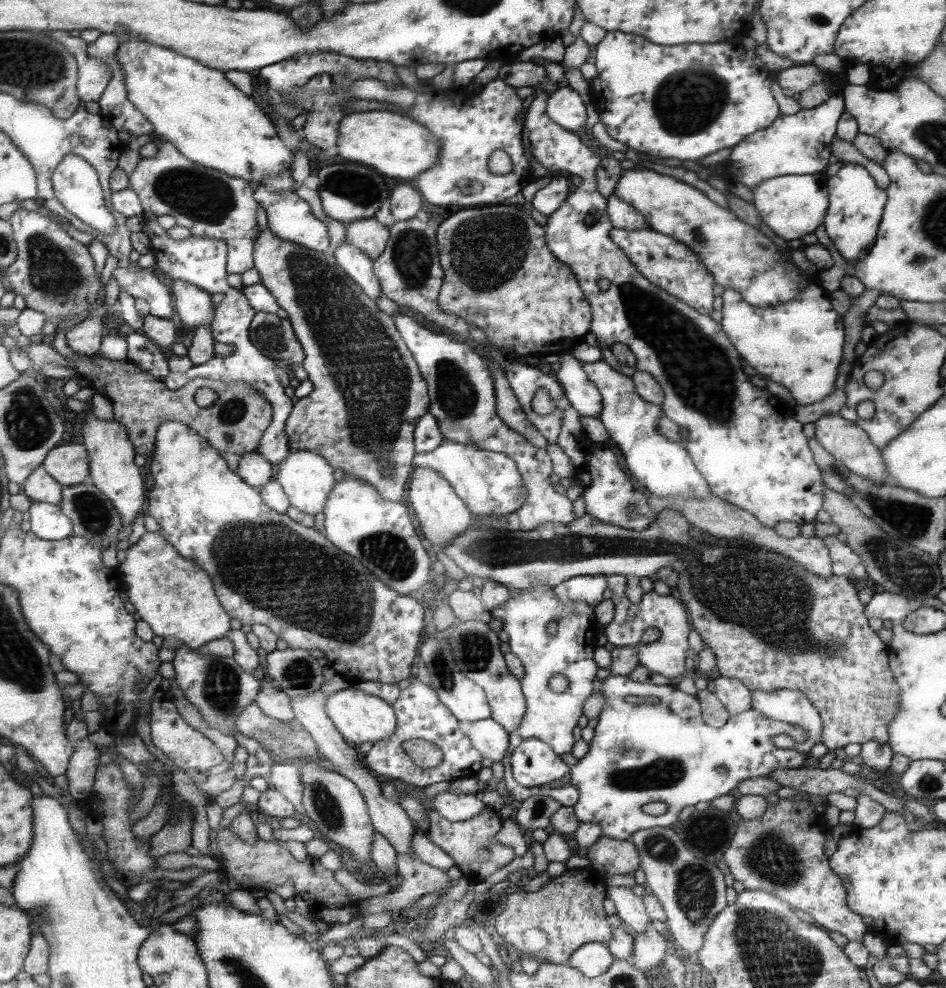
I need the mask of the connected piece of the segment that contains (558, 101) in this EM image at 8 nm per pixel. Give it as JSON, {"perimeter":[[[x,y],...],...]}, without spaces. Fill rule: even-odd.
{"perimeter":[[[565,86],[551,92],[551,98],[547,104],[549,104],[547,106],[549,116],[563,128],[573,132],[585,124],[585,104],[573,88]]]}

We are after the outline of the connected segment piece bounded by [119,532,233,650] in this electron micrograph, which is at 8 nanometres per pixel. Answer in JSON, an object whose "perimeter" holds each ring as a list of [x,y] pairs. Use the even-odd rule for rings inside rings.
{"perimeter":[[[145,532],[137,544],[127,548],[125,562],[119,564],[119,572],[123,574],[129,602],[135,604],[139,616],[153,626],[159,636],[157,640],[173,636],[193,650],[201,650],[201,646],[229,636],[233,616],[221,604],[213,578],[201,566],[181,556],[177,546],[161,532]]]}

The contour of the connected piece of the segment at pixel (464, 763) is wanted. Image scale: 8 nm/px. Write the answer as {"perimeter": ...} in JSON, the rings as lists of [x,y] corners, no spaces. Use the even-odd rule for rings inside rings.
{"perimeter":[[[413,676],[411,686],[401,692],[401,698],[397,700],[397,704],[393,704],[393,710],[397,714],[397,732],[387,740],[377,742],[373,746],[373,750],[369,754],[365,754],[365,764],[369,770],[373,770],[373,774],[383,776],[385,780],[389,780],[389,778],[403,780],[403,782],[415,784],[419,788],[479,776],[479,772],[483,770],[485,758],[481,756],[479,750],[473,748],[473,738],[469,738],[469,732],[465,734],[461,730],[459,720],[451,714],[449,706],[445,706],[445,702],[441,702],[441,694],[437,694],[437,690],[433,690],[433,686],[429,686],[421,678]],[[407,740],[425,740],[425,742],[437,744],[443,752],[443,764],[437,768],[431,768],[431,770],[415,766],[411,756],[405,752]]]}

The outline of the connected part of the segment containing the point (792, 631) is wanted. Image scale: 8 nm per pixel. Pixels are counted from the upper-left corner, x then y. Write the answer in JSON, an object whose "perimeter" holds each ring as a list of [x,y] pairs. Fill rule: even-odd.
{"perimeter":[[[665,508],[659,512],[657,522],[649,528],[645,528],[643,532],[631,532],[631,530],[623,530],[617,526],[607,526],[601,524],[599,520],[591,518],[591,516],[581,516],[573,522],[545,522],[535,530],[505,530],[505,528],[493,528],[493,526],[471,526],[465,534],[453,538],[449,544],[441,544],[435,550],[443,552],[449,560],[453,560],[465,574],[469,574],[469,578],[479,576],[485,582],[493,580],[499,584],[509,586],[511,590],[527,590],[527,588],[535,588],[537,584],[553,584],[553,586],[561,586],[567,580],[573,578],[581,578],[581,576],[601,576],[601,574],[613,574],[613,576],[637,576],[641,578],[649,578],[653,572],[659,572],[661,568],[673,568],[679,574],[677,580],[677,594],[679,594],[679,602],[681,606],[689,612],[689,622],[691,628],[697,630],[697,634],[701,636],[701,640],[705,644],[709,644],[709,648],[713,650],[715,656],[715,664],[719,670],[719,676],[727,676],[727,678],[737,678],[741,680],[741,684],[747,690],[765,690],[765,694],[769,694],[771,690],[795,690],[805,694],[805,698],[809,698],[809,702],[813,702],[813,706],[821,712],[821,718],[825,720],[825,736],[823,736],[823,746],[829,752],[835,750],[843,750],[847,744],[863,744],[869,740],[875,742],[889,742],[889,722],[895,718],[897,714],[897,694],[901,692],[897,688],[897,680],[893,680],[893,672],[891,668],[887,668],[887,658],[889,652],[885,652],[885,644],[877,638],[877,634],[867,626],[867,614],[863,614],[863,606],[857,600],[857,590],[855,586],[847,580],[847,576],[817,576],[815,572],[809,572],[807,568],[803,568],[801,564],[793,562],[789,556],[783,556],[779,552],[773,552],[771,548],[739,548],[739,546],[709,546],[709,544],[701,544],[697,540],[693,540],[687,532],[689,532],[691,524],[685,520],[685,516],[681,516],[681,512],[675,512],[673,508]]]}

